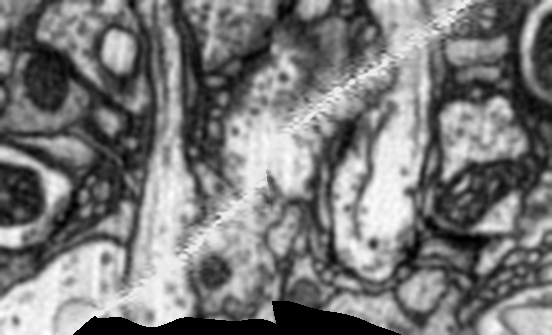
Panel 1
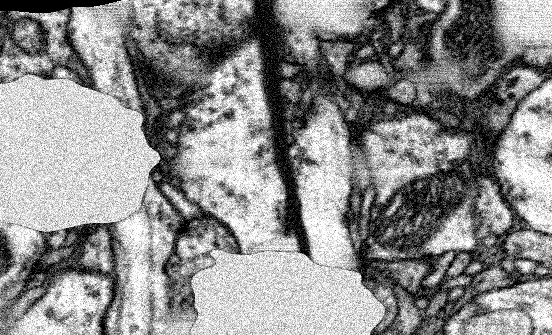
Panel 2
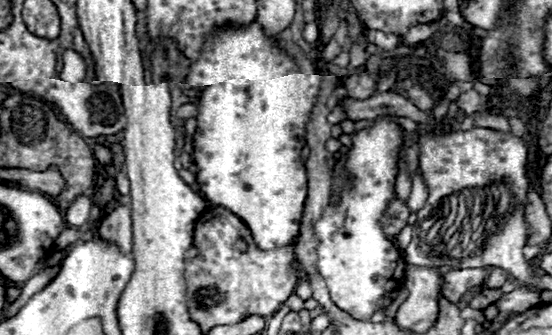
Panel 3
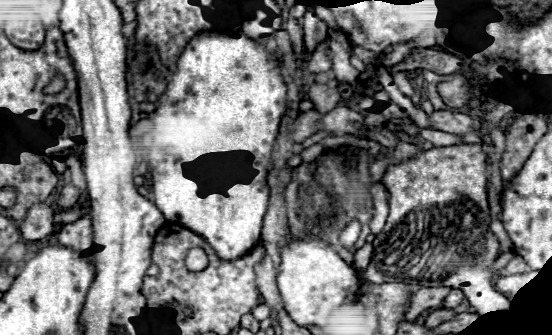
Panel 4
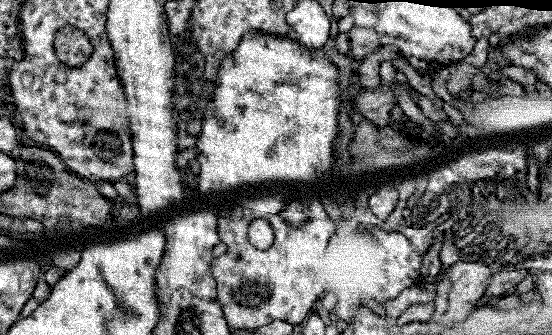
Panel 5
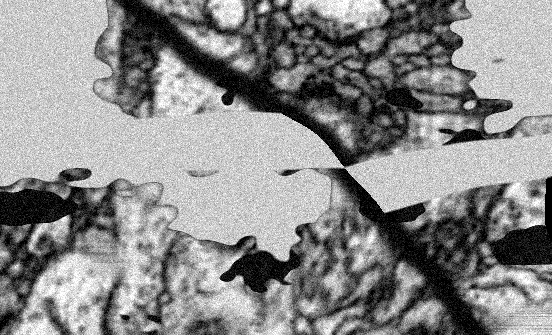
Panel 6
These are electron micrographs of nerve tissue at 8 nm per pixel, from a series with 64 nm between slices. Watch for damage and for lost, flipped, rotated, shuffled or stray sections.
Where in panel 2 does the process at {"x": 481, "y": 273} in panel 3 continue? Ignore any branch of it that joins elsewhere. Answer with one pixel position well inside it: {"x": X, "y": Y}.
{"x": 411, "y": 273}

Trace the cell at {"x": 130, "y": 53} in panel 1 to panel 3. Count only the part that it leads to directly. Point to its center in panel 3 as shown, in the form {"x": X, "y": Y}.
{"x": 74, "y": 72}

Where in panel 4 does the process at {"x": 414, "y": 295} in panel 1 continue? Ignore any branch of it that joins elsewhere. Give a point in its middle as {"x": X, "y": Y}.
{"x": 386, "y": 304}

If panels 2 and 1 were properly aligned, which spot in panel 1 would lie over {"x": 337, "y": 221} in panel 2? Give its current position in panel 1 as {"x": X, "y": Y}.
{"x": 404, "y": 191}

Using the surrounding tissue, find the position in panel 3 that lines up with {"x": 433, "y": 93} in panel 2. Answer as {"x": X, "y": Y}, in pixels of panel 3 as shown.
{"x": 490, "y": 105}

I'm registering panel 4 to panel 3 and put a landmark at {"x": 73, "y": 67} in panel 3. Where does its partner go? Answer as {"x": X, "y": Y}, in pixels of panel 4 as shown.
{"x": 55, "y": 79}

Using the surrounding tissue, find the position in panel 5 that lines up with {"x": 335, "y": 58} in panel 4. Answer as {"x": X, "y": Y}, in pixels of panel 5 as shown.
{"x": 383, "y": 75}

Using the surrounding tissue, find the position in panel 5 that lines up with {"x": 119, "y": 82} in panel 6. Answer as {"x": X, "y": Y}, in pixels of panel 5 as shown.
{"x": 169, "y": 147}

